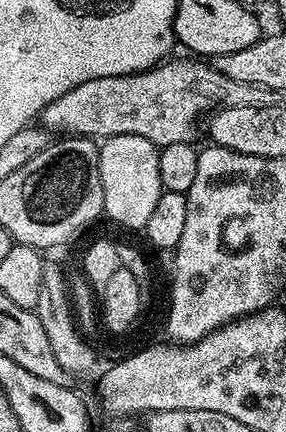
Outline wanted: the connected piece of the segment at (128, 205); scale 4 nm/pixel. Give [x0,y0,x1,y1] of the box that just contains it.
[99,136,163,231]

